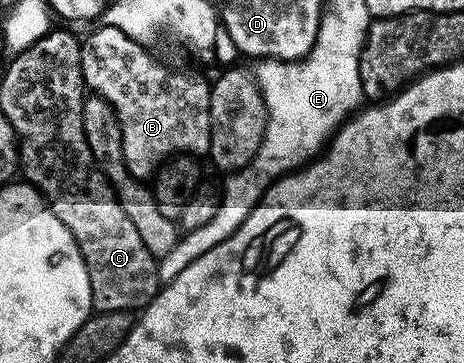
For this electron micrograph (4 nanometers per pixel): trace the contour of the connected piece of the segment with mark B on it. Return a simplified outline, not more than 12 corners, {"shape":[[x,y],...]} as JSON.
{"shape":[[115,25],[82,42],[83,84],[115,108],[151,179],[211,152],[211,87]]}

